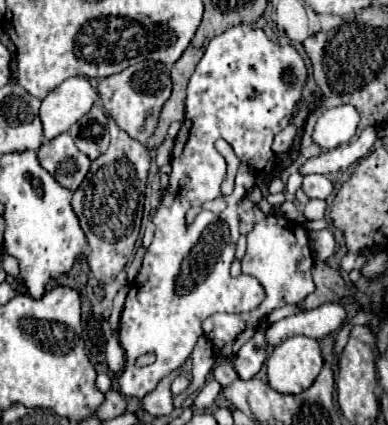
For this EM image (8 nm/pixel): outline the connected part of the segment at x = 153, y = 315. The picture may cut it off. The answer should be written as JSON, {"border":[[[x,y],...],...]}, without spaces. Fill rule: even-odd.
{"border":[[[241,24],[209,42],[187,86],[185,120],[175,138],[169,188],[153,220],[155,236],[119,320],[119,344],[125,350],[125,368],[117,382],[123,396],[143,398],[165,376],[181,368],[203,334],[201,324],[207,316],[215,312],[251,312],[265,298],[259,280],[249,274],[233,278],[229,272],[239,238],[237,202],[255,184],[271,178],[275,170],[271,140],[291,122],[305,80],[307,68],[297,50],[271,42],[263,30]],[[219,138],[227,140],[241,160],[235,190],[229,196],[223,196],[219,190],[227,166],[225,158],[215,150],[215,140]],[[213,200],[223,200],[225,210],[211,212],[209,202]],[[191,208],[197,210],[197,216],[193,224],[187,224],[185,214]],[[147,352],[155,354],[155,362],[137,368],[135,358]]]}

